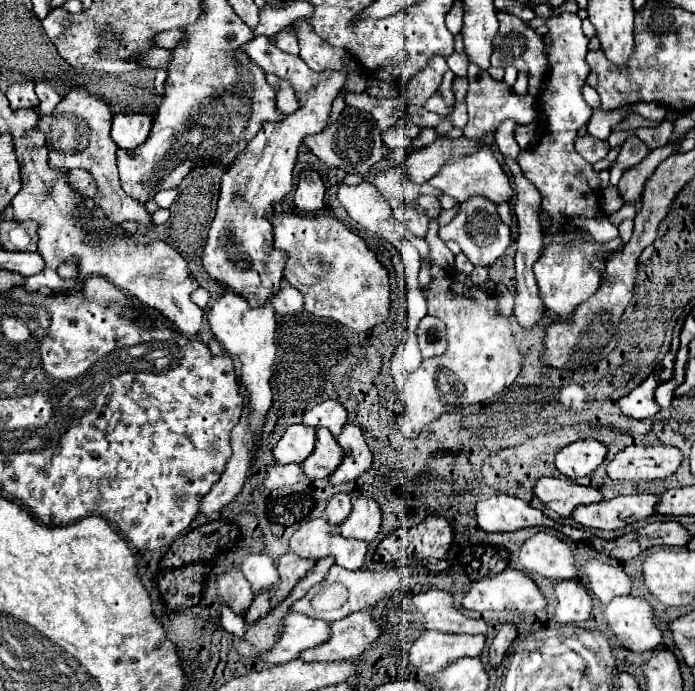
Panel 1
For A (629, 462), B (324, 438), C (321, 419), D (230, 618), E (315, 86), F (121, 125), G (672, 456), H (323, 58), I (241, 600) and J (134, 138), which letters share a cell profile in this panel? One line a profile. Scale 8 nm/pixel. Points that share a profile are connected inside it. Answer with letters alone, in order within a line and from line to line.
A G
B
C
D
E
F J
H
I

